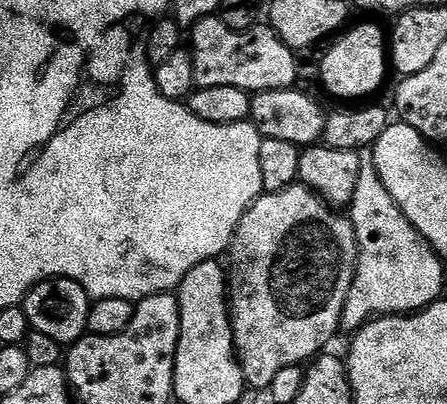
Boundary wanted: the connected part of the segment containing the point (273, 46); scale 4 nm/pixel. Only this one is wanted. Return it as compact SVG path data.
M219 17L203 19L190 28L192 60L197 88L237 87L249 93L295 88L297 52L273 33L271 26L232 31Z

